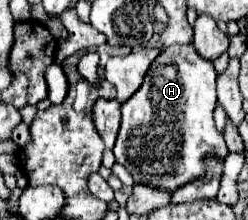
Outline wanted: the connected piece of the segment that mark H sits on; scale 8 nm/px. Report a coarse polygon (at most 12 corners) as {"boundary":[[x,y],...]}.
{"boundary":[[213,61],[151,63],[113,149],[135,183],[175,189],[229,149]]}

